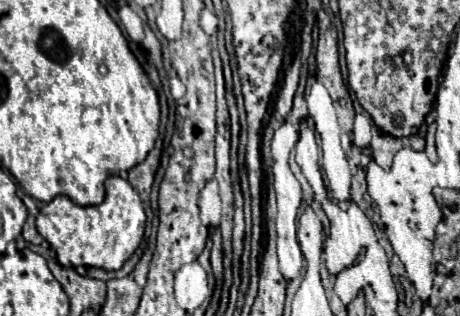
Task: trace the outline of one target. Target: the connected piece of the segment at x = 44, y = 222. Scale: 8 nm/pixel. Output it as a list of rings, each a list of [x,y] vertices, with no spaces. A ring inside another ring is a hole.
[[[120,176],[106,180],[106,198],[98,206],[78,206],[68,196],[56,196],[48,202],[38,218],[38,232],[56,250],[58,262],[66,268],[86,266],[102,270],[120,270],[124,262],[136,252],[142,242],[146,226],[146,214],[138,192]]]

